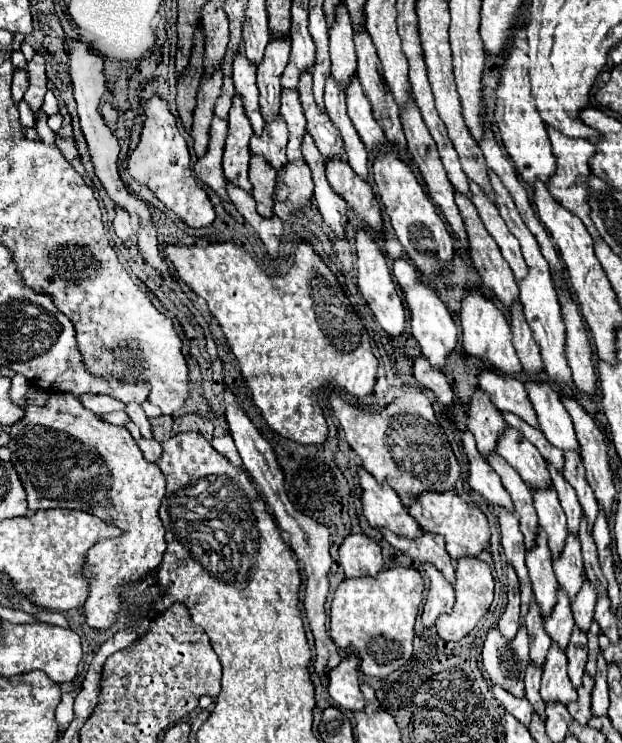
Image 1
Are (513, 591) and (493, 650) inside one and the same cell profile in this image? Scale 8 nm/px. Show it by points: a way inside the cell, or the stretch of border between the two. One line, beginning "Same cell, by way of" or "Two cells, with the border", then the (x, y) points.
Two cells, with the border (498, 625), (499, 630), (505, 637), (505, 640), (508, 641), (512, 641), (512, 639), (516, 637), (517, 632), (520, 630), (520, 627), (522, 625)

